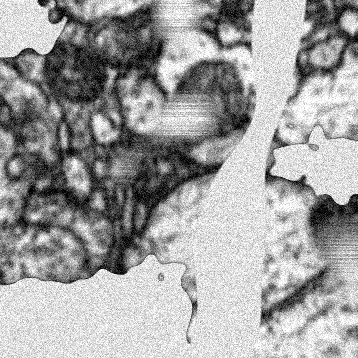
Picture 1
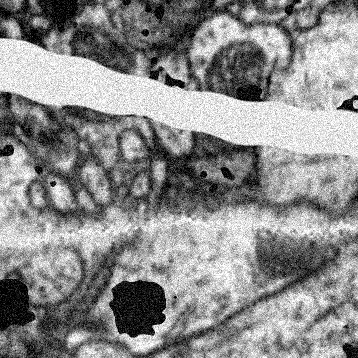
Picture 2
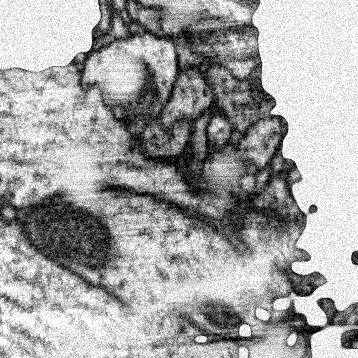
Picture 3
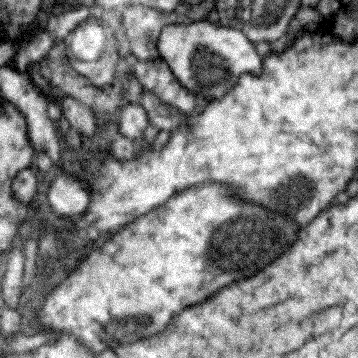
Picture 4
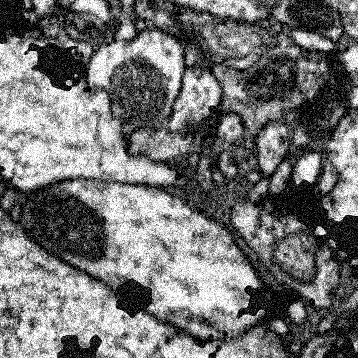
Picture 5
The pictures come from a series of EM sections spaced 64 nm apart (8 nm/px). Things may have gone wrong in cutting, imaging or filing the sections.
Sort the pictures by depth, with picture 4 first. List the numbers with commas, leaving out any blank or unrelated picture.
4, 3, 5, 2, 1

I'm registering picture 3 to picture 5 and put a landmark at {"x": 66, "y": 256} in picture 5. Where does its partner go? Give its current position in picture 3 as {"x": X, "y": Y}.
{"x": 57, "y": 261}

